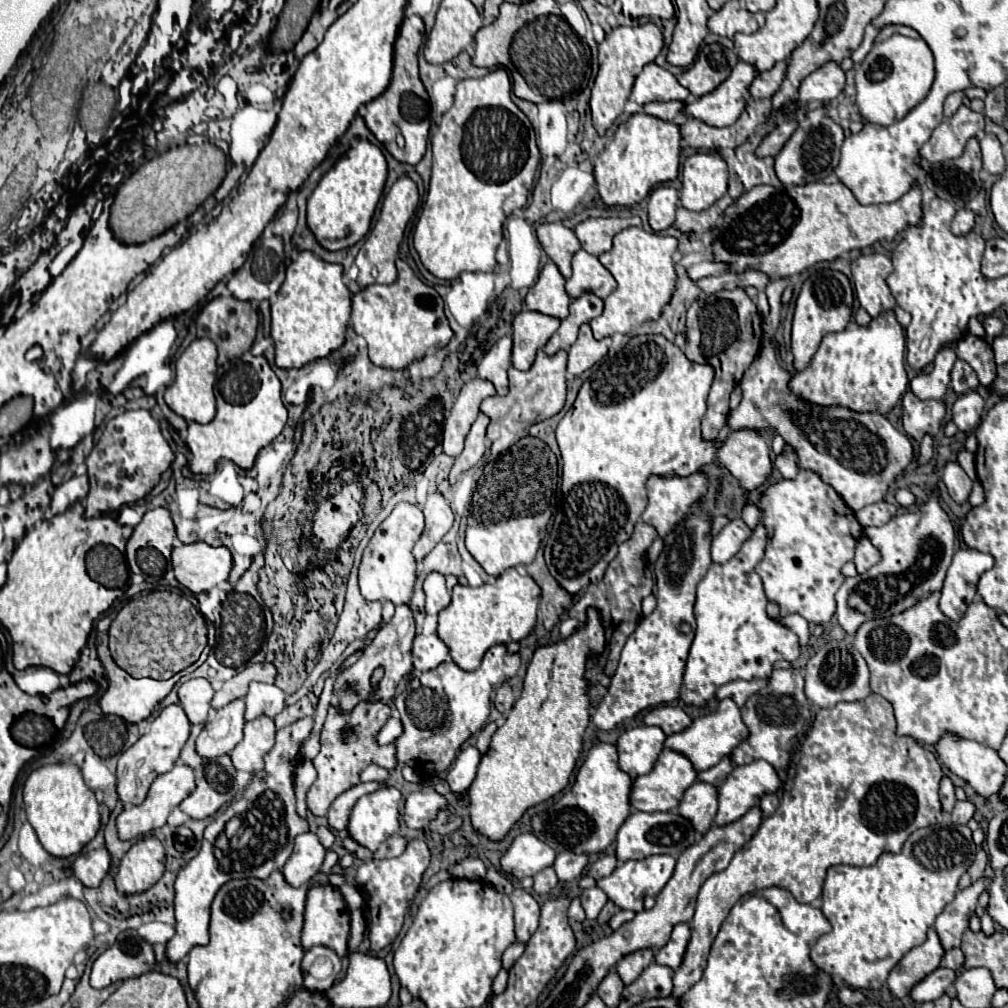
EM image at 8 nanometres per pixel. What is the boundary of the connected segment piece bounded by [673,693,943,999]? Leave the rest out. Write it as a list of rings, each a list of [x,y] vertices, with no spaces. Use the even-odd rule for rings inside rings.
[[[871,693],[863,701],[821,709],[803,743],[801,761],[789,769],[789,781],[783,785],[779,809],[771,817],[765,817],[753,839],[735,853],[723,871],[713,873],[699,889],[695,915],[689,923],[691,941],[687,945],[683,965],[673,977],[673,997],[679,999],[701,979],[719,927],[743,895],[765,887],[783,887],[791,891],[799,903],[811,903],[821,895],[829,867],[839,863],[873,865],[883,853],[901,853],[903,843],[913,831],[937,825],[941,777],[943,769],[931,749],[921,747],[913,737],[899,737],[895,733],[893,707],[887,699]]]

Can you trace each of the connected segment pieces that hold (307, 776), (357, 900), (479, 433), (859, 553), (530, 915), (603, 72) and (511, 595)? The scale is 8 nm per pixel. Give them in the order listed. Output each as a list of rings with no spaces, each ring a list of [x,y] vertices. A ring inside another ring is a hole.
[[[297,767],[295,769],[295,797],[297,797],[297,813],[299,817],[305,817],[307,805],[305,805],[305,793],[315,783],[317,771],[315,767]]]
[[[339,885],[339,891],[343,895],[343,901],[347,903],[349,909],[361,909],[363,907],[363,895],[359,893],[357,887],[349,887],[349,885]]]
[[[479,413],[475,425],[471,427],[471,431],[469,431],[469,435],[467,435],[465,449],[463,449],[463,453],[455,459],[455,465],[453,465],[451,473],[449,473],[449,481],[451,481],[451,483],[455,483],[457,477],[459,477],[463,471],[475,467],[475,465],[479,463],[479,459],[485,455],[485,451],[487,451],[487,445],[485,445],[485,429],[487,429],[487,425],[489,425],[489,417],[483,415],[483,413]]]
[[[859,539],[857,547],[855,547],[855,567],[857,573],[865,573],[867,569],[871,569],[873,565],[877,565],[881,561],[881,553],[871,545],[869,539]]]
[[[513,889],[513,893],[509,897],[515,907],[515,937],[517,937],[515,941],[527,943],[539,923],[539,905],[523,889]]]
[[[643,23],[637,27],[617,27],[611,33],[607,33],[603,43],[599,43],[599,75],[591,89],[591,101],[589,101],[593,113],[593,125],[599,135],[605,135],[605,131],[623,113],[635,77],[647,63],[655,61],[661,49],[663,49],[663,33],[655,23]]]
[[[513,567],[503,571],[497,577],[497,585],[481,585],[481,587],[469,587],[469,585],[455,585],[451,603],[447,609],[439,613],[439,639],[449,647],[453,661],[465,669],[465,671],[475,671],[481,665],[481,659],[487,649],[493,645],[507,645],[511,641],[523,641],[537,623],[537,609],[539,609],[539,599],[541,599],[541,587],[529,577],[529,575],[519,575]]]

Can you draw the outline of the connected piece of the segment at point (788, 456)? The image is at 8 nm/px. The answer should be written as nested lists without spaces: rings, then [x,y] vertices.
[[[785,445],[783,455],[775,457],[775,467],[781,471],[781,475],[785,479],[793,479],[797,475],[797,471],[799,471],[799,467],[797,467],[797,455],[795,455],[795,451],[789,445]]]

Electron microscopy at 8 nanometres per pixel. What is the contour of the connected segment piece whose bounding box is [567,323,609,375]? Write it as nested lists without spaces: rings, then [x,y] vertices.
[[[585,323],[579,329],[579,339],[569,349],[569,367],[567,371],[571,375],[581,375],[589,367],[593,367],[601,357],[605,357],[609,351],[607,341],[597,341],[591,333],[591,327]]]

